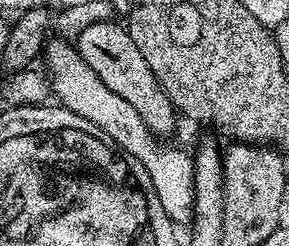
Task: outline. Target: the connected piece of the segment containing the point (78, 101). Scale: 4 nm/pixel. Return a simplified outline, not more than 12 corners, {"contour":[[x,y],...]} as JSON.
{"contour":[[50,42],[56,102],[147,169],[174,224],[193,218],[193,155],[168,147],[76,46]]}

